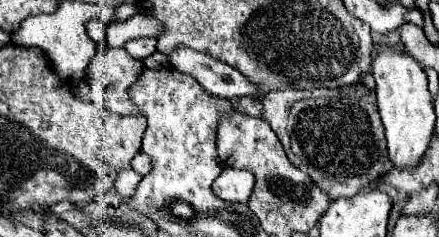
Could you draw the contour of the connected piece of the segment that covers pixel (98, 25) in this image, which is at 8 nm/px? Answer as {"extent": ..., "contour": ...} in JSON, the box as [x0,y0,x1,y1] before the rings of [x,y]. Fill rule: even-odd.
{"extent":[86,19,108,51],"contour":[[[94,19],[94,21],[88,21],[86,31],[88,31],[90,39],[94,41],[96,51],[98,51],[98,49],[106,49],[106,47],[108,47],[108,41],[106,41],[106,25],[104,25],[102,21],[96,21],[96,19]]]}

